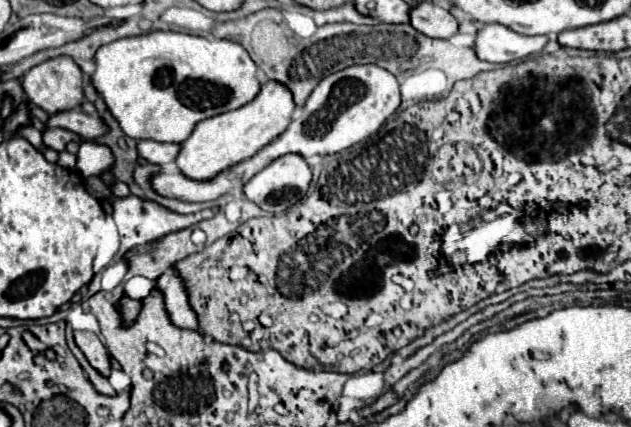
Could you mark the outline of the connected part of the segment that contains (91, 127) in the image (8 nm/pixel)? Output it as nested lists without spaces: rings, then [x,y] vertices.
[[[80,108],[68,110],[68,112],[58,112],[58,114],[50,116],[48,128],[54,128],[54,126],[72,130],[72,132],[80,134],[82,138],[98,138],[98,136],[104,136],[108,132],[108,126],[104,124],[102,118],[88,116]]]

